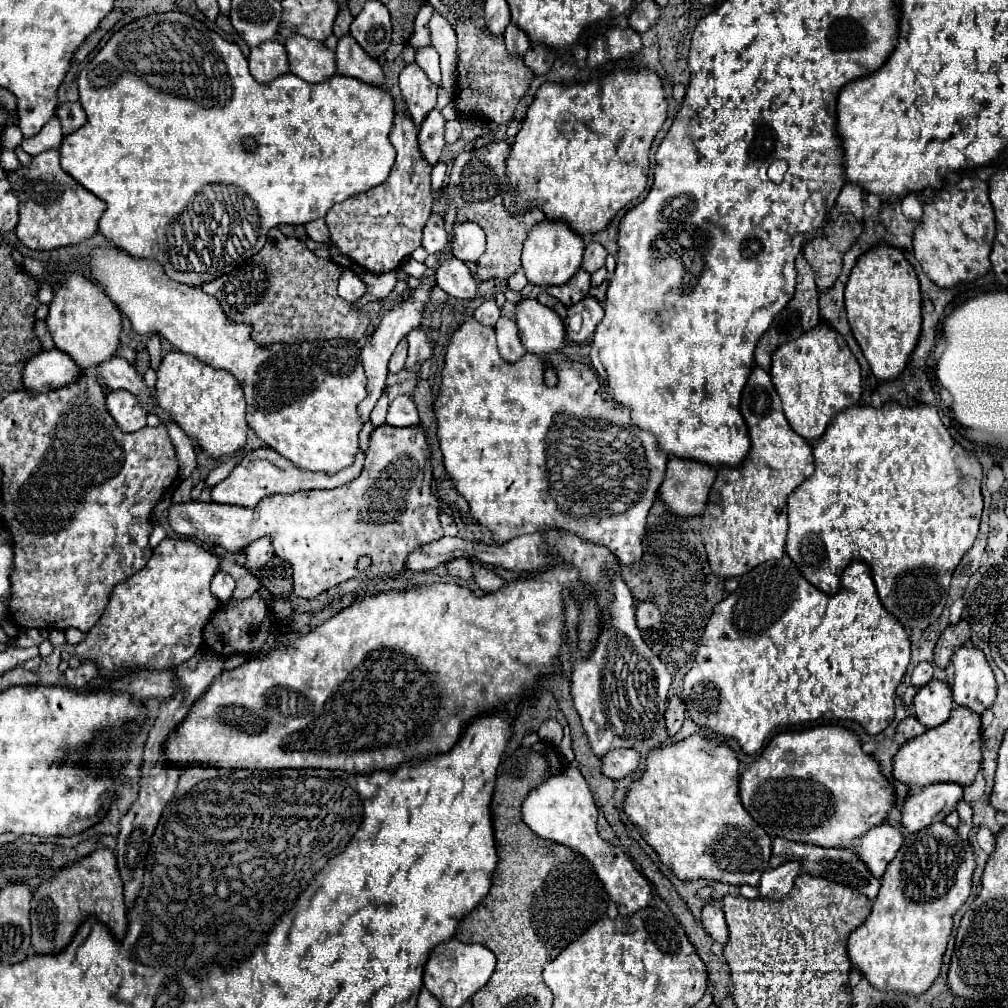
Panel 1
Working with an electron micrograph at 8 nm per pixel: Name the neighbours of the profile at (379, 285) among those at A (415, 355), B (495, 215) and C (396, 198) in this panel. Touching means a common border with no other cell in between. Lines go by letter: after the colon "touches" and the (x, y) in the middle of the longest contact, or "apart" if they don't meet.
A: apart
B: apart
C: touches (381, 272)

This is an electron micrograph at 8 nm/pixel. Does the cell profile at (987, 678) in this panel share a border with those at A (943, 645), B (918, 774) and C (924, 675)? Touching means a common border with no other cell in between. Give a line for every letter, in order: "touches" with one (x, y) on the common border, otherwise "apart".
A: touches (954, 651)
B: touches (968, 708)
C: apart

